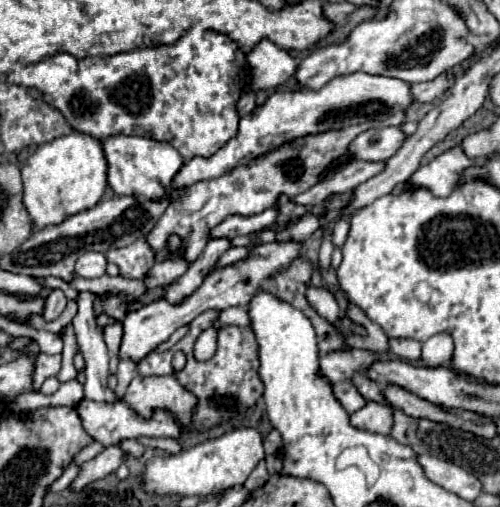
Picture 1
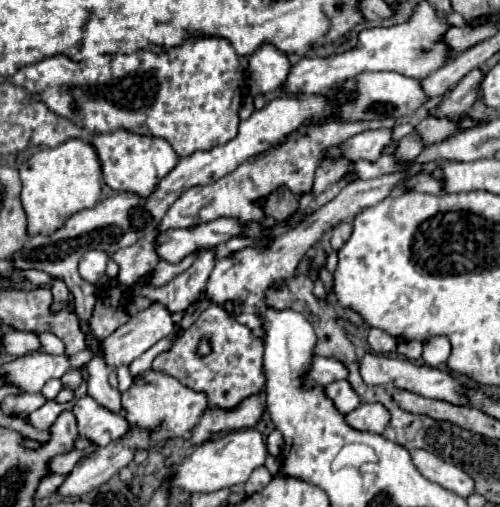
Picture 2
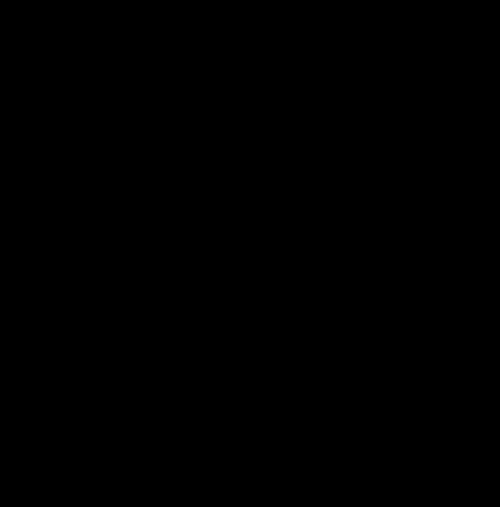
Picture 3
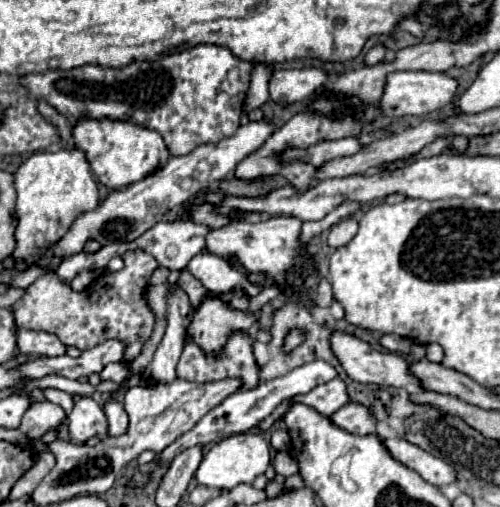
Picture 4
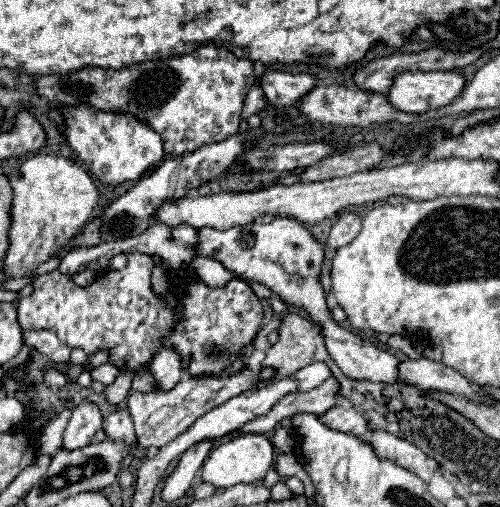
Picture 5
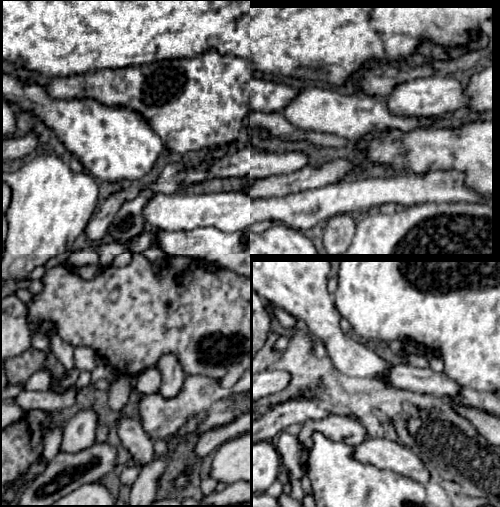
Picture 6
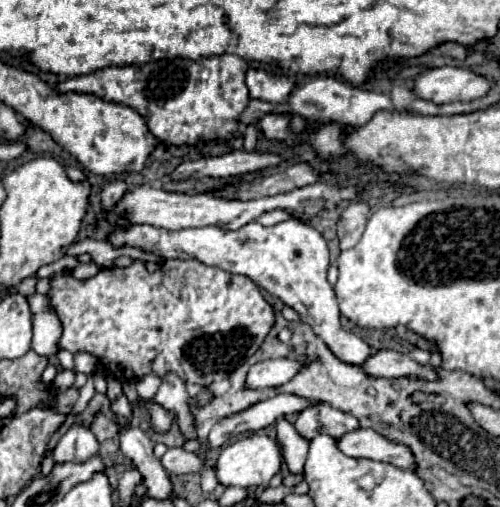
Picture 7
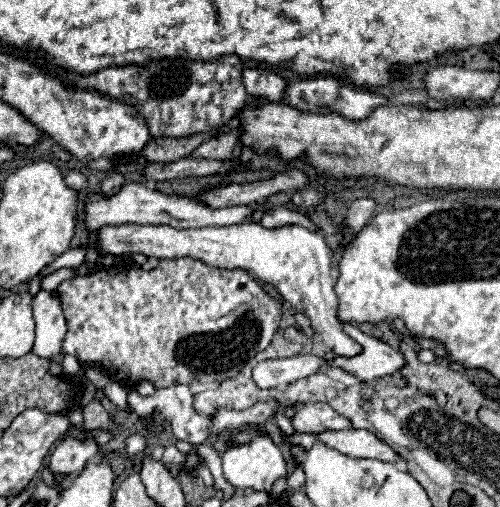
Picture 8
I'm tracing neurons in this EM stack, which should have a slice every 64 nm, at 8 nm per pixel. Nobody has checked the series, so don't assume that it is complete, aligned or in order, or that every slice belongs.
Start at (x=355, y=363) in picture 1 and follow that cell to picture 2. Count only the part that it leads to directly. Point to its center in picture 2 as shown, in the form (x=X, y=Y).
(x=324, y=371)

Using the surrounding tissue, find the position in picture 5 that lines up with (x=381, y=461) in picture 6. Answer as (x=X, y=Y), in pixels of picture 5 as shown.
(x=379, y=453)

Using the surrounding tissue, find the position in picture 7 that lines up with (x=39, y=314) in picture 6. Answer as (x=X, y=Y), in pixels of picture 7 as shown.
(x=37, y=317)

